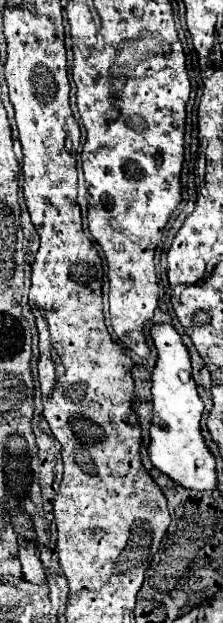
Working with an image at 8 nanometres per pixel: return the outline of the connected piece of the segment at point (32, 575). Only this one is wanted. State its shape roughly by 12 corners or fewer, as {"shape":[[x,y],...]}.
{"shape":[[37,544],[19,548],[27,582],[47,586]]}

